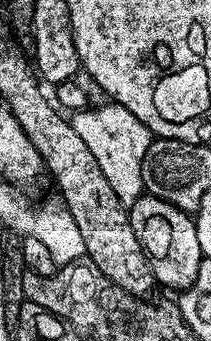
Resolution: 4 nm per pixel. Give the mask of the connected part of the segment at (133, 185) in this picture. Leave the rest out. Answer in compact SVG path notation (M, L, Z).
M108 102L105 108L97 112L85 110L71 117L74 130L78 130L82 142L90 146L90 154L98 158L98 166L114 188L114 193L124 206L131 206L142 194L144 188L142 178L142 162L153 139L152 131L143 124L130 110L115 102Z

